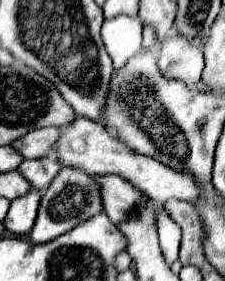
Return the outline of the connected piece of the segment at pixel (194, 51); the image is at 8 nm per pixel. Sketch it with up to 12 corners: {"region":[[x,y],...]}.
{"region":[[182,36],[160,46],[164,78],[196,90],[204,68],[202,48]]}

